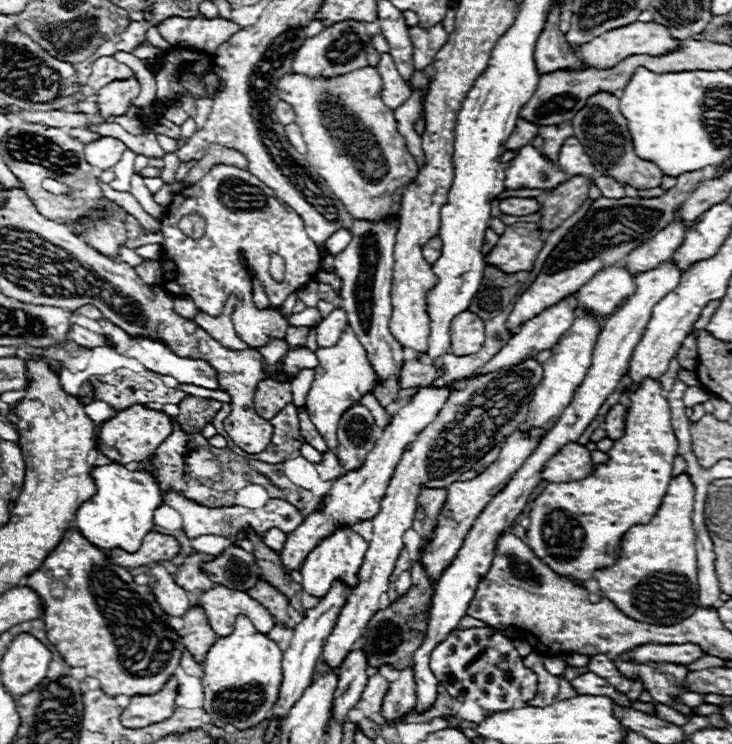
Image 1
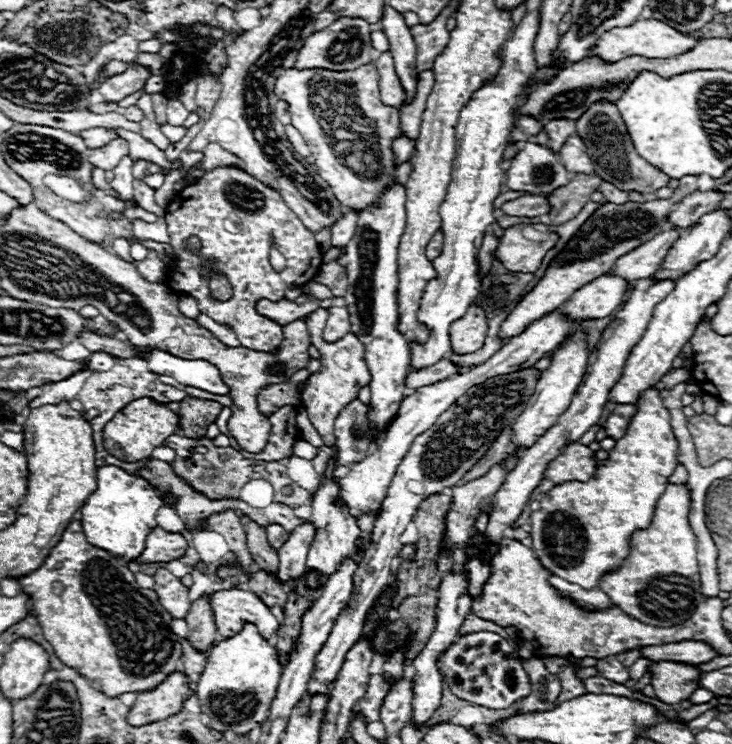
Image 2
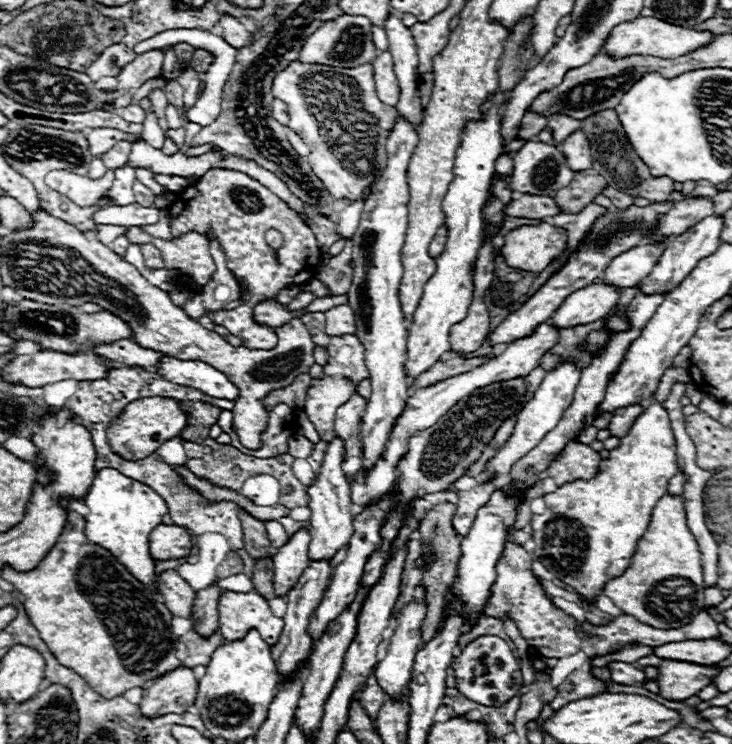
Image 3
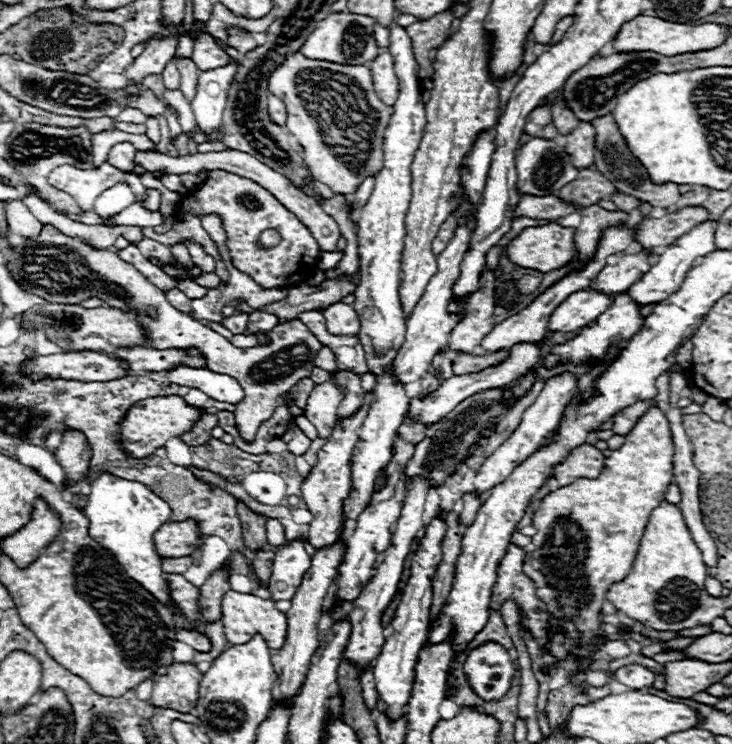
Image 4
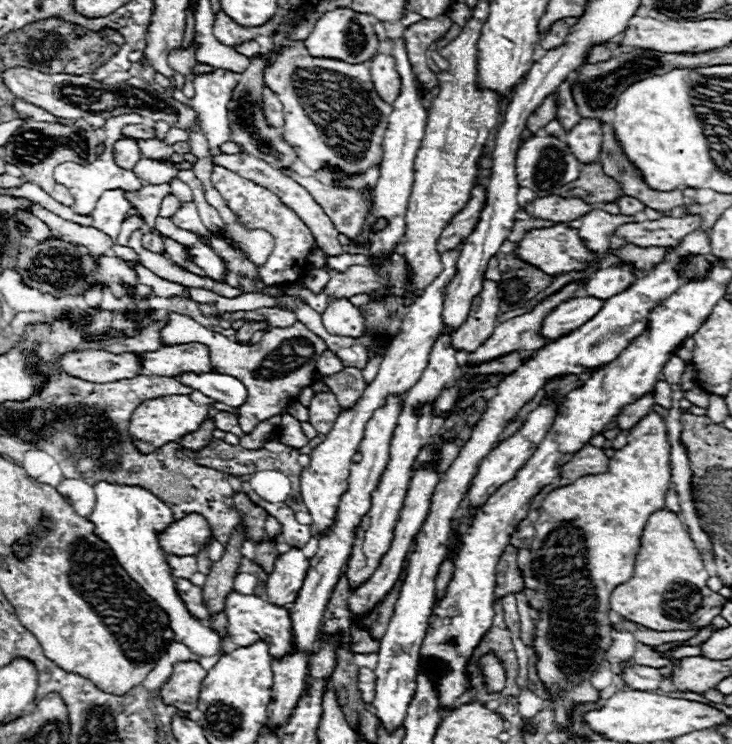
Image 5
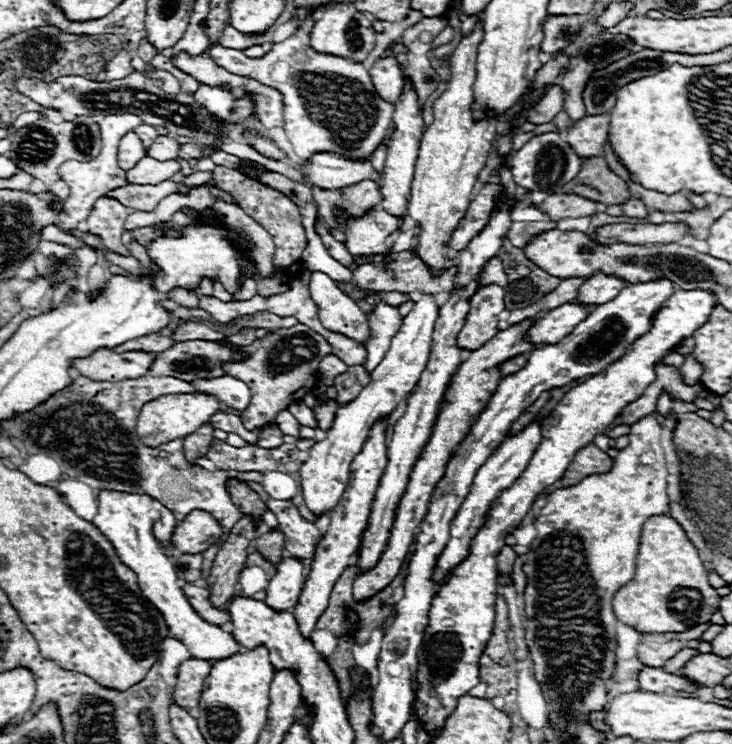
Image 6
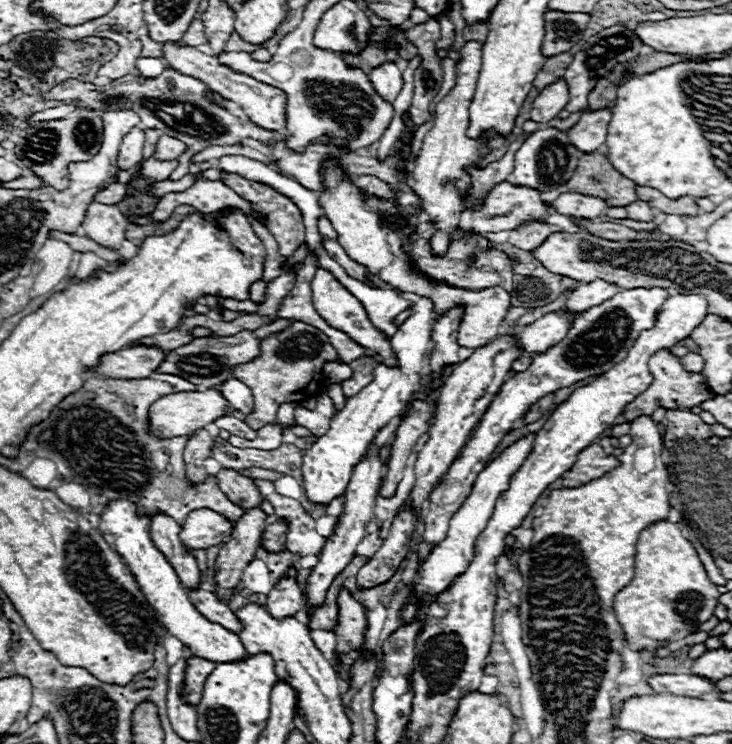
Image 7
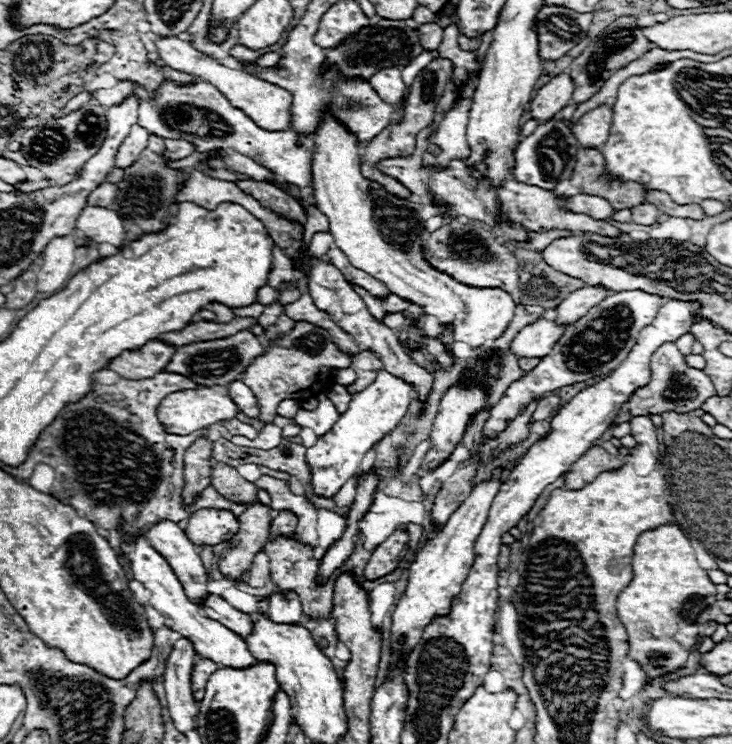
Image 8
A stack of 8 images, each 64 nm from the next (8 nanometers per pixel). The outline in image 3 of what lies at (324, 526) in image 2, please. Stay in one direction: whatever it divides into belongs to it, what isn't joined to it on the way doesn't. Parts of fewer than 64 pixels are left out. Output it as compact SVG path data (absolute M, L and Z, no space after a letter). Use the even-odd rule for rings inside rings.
M334 438L332 442L328 442L320 472L316 474L316 482L312 486L306 488L308 494L308 508L312 512L310 518L310 560L320 560L320 558L332 558L342 546L348 544L354 526L352 526L352 502L350 502L350 482L342 470L342 462L344 462L344 440L342 438Z

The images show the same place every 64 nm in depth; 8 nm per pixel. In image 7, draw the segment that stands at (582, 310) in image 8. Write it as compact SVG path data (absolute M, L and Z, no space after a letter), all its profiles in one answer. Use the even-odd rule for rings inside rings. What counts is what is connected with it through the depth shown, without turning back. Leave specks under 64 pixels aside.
M602 280L582 284L582 286L578 286L576 290L570 292L570 296L568 296L566 304L564 304L564 310L572 312L572 314L582 314L592 306L598 306L606 298L612 298L618 290L620 290L618 286L602 282Z

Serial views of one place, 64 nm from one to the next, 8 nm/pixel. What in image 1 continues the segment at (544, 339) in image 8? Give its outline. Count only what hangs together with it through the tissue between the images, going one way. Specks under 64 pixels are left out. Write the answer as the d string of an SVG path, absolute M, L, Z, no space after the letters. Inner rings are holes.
M610 266L586 282L574 294L574 298L578 300L578 310L592 312L596 316L608 316L630 294L634 294L634 290L634 276L630 276L630 272L622 266Z

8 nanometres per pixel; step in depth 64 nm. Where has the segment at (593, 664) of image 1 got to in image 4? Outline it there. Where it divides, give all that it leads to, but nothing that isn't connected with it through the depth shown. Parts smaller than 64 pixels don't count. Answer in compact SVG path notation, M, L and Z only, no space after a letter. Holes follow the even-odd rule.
M632 664L632 666L624 666L620 670L616 670L616 680L626 684L628 688L636 688L636 690L642 690L642 688L652 688L654 686L654 678L656 674L644 666L638 666L638 664Z

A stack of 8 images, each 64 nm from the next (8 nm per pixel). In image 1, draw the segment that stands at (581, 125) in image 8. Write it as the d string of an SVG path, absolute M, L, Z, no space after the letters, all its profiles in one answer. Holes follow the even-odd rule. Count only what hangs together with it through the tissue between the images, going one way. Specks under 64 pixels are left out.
M572 136L568 138L564 144L562 144L562 150L560 150L560 158L558 158L558 166L562 166L562 170L566 170L566 174L570 176L578 176L578 174L586 174L586 176L592 176L596 170L594 170L594 164L590 162L588 154L584 152L584 146Z

